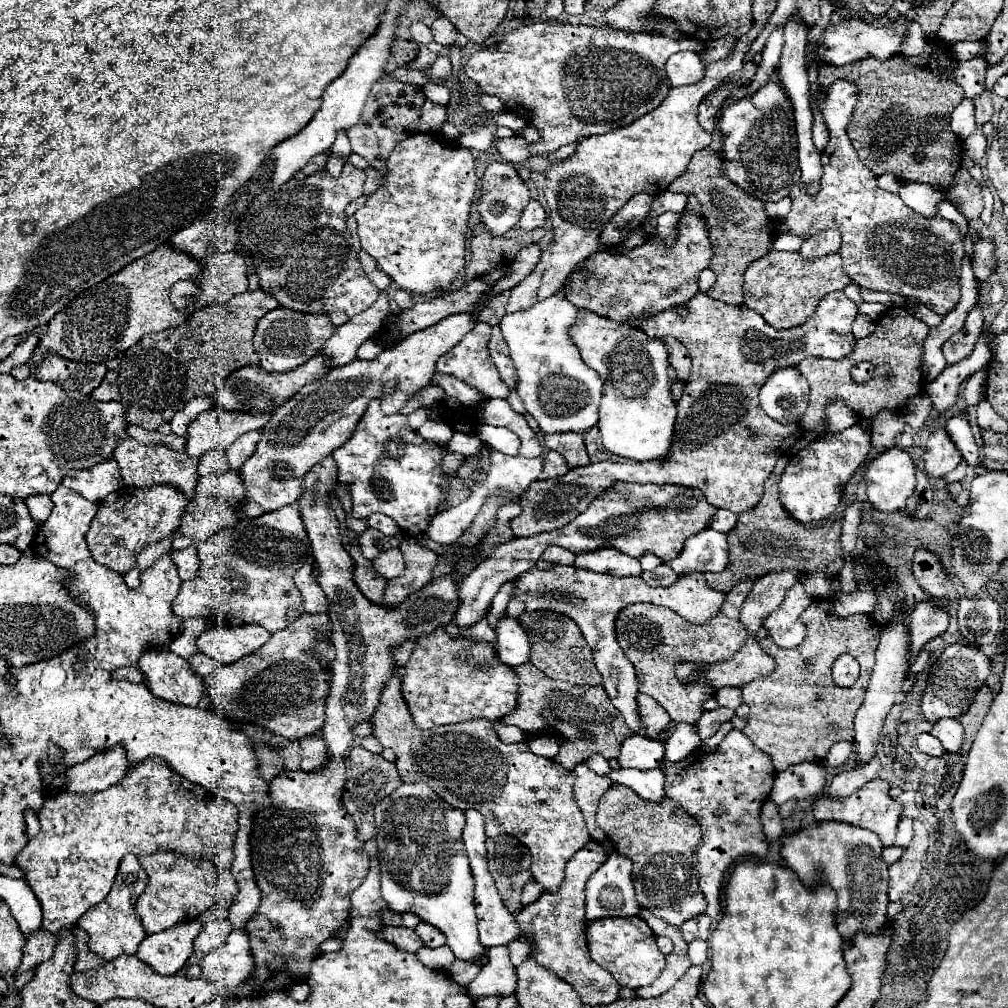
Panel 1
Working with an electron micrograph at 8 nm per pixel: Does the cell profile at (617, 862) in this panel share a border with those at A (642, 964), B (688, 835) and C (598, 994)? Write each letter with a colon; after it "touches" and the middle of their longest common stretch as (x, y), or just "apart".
A: touches (612, 917)
B: touches (630, 875)
C: touches (584, 888)

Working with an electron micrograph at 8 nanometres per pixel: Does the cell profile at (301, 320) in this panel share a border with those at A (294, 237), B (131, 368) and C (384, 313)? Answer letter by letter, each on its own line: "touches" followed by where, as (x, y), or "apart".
A: touches (310, 312)
B: touches (254, 331)
C: touches (328, 339)

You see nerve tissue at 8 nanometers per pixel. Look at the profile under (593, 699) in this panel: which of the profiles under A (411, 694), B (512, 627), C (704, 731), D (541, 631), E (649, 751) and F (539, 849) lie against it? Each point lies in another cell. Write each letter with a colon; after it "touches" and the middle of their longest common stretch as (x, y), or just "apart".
A: touches (517, 693)
B: touches (522, 663)
C: apart
D: touches (561, 679)
E: touches (622, 743)
F: touches (561, 766)

